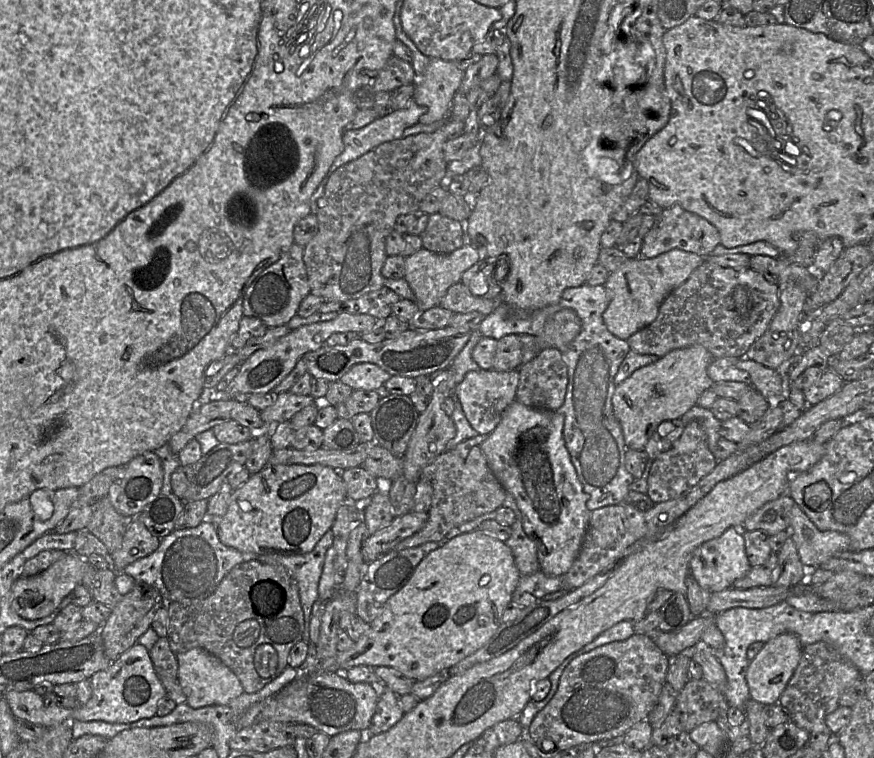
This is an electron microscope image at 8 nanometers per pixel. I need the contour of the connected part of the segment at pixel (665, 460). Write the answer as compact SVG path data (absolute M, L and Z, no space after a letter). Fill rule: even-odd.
M691 421L685 425L681 437L671 448L661 453L654 461L648 476L648 495L653 503L662 503L673 499L696 485L718 464L718 460L709 450L707 436L700 423Z

